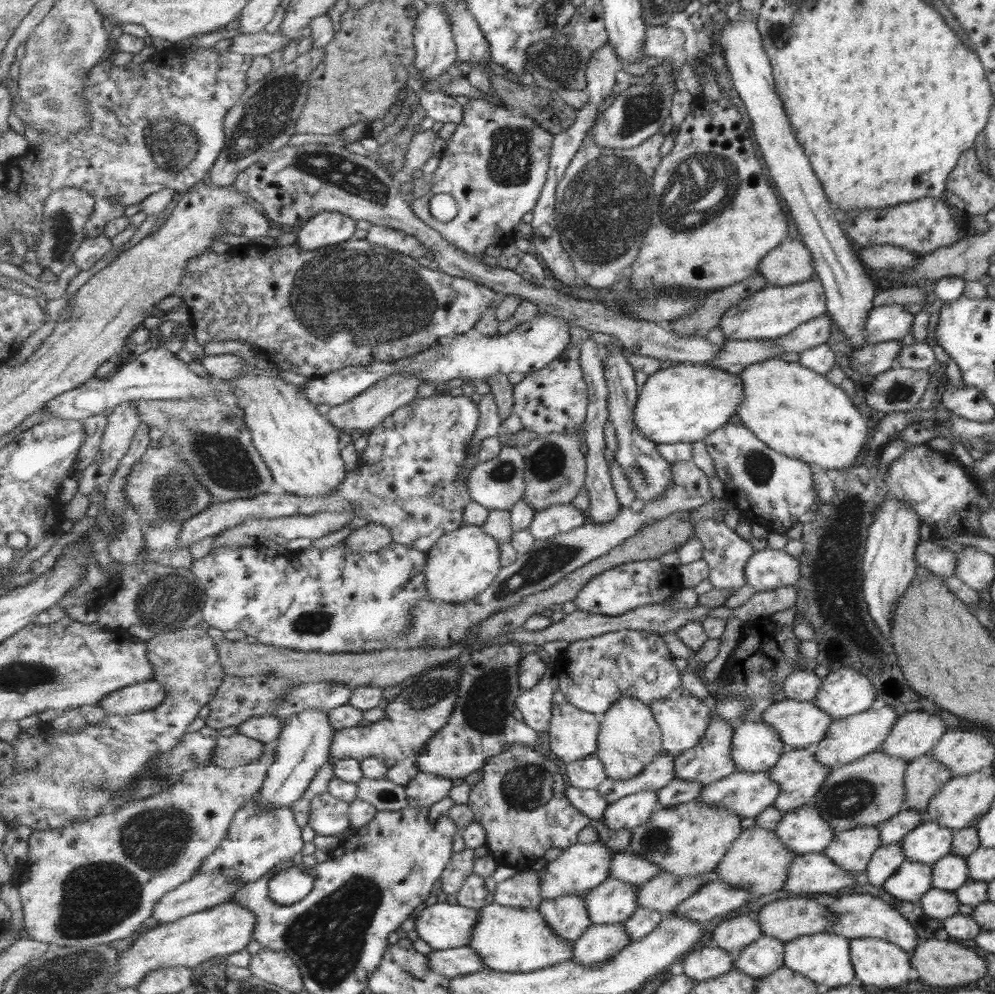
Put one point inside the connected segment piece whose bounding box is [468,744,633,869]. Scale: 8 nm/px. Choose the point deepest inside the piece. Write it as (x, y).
(521, 800)

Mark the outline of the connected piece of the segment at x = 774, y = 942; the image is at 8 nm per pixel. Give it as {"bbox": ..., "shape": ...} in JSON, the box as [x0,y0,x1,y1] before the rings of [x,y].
{"bbox":[734,935,783,978],"shape":[[[762,935],[734,955],[734,969],[759,978],[783,967],[783,941]]]}

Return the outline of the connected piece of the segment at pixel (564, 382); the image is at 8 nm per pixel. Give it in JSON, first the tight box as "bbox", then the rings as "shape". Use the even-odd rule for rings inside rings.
{"bbox":[515,343,590,439],"shape":[[[571,343],[557,360],[543,370],[525,375],[515,387],[515,413],[523,428],[542,436],[551,433],[575,434],[581,439],[587,436],[586,418],[590,402],[589,386],[582,367],[582,350]]]}

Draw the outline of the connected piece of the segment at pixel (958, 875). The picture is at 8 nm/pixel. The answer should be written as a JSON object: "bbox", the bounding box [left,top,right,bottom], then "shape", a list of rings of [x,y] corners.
{"bbox":[931,854,967,890],"shape":[[[947,854],[931,864],[931,887],[957,890],[967,877],[967,861],[964,856]]]}

